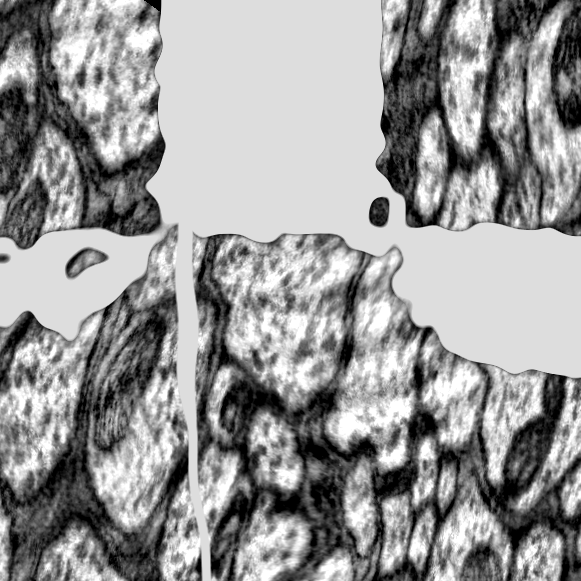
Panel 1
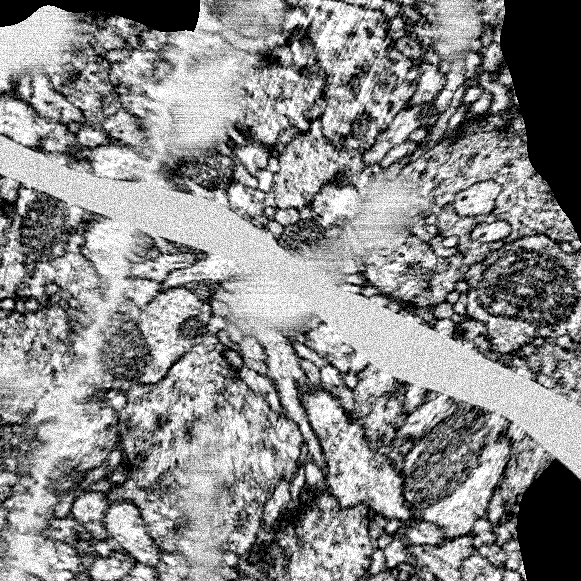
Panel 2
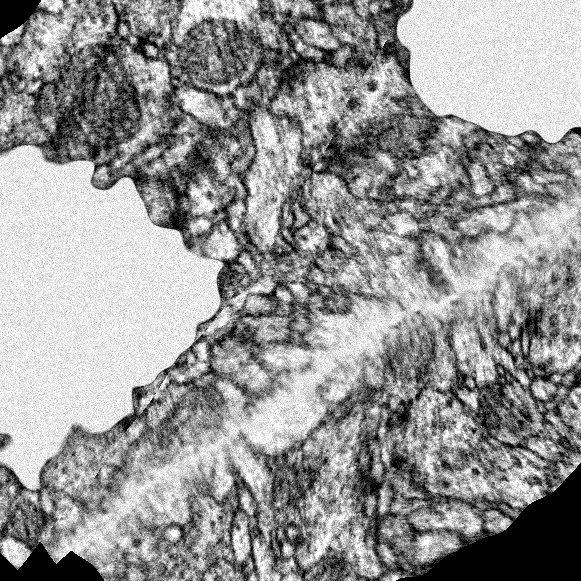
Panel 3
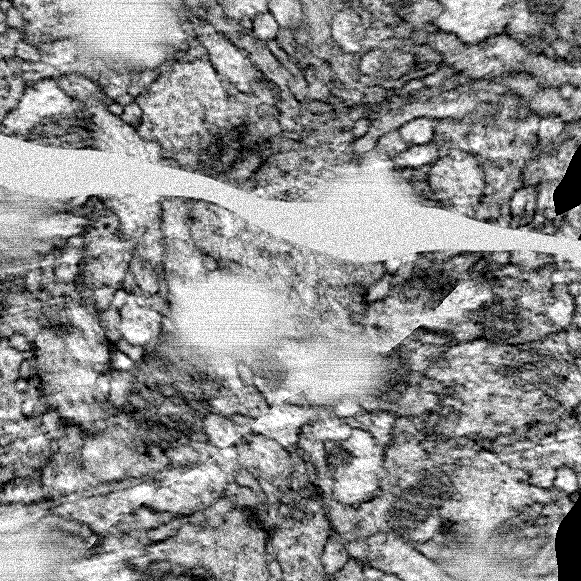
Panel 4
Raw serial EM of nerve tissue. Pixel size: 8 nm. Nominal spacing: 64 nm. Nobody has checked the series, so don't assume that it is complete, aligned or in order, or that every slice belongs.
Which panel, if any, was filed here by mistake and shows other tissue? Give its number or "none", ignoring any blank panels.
1

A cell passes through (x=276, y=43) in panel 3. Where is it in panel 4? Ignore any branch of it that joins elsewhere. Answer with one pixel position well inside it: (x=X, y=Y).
(x=75, y=85)

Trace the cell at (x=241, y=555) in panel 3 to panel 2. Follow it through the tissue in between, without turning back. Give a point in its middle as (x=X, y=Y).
(x=46, y=101)

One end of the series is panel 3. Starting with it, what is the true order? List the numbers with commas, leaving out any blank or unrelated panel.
3, 2, 4

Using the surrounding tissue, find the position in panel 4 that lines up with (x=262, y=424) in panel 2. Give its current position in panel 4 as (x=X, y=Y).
(x=225, y=251)

